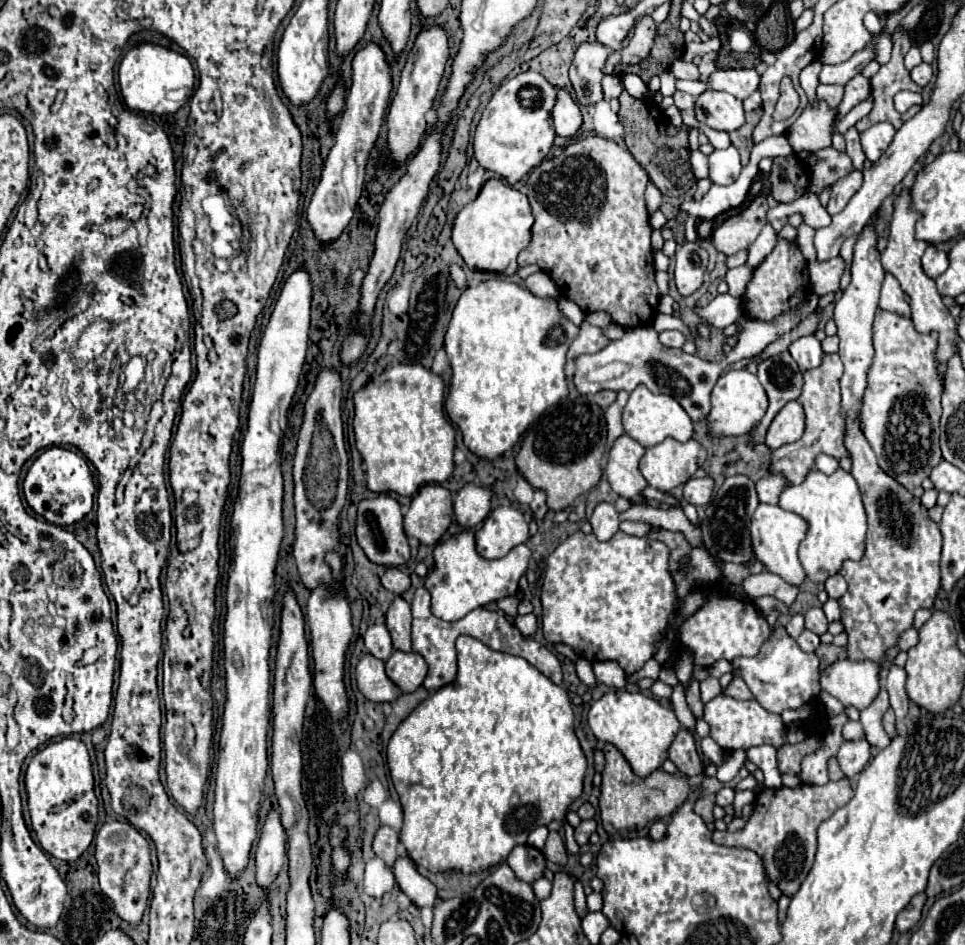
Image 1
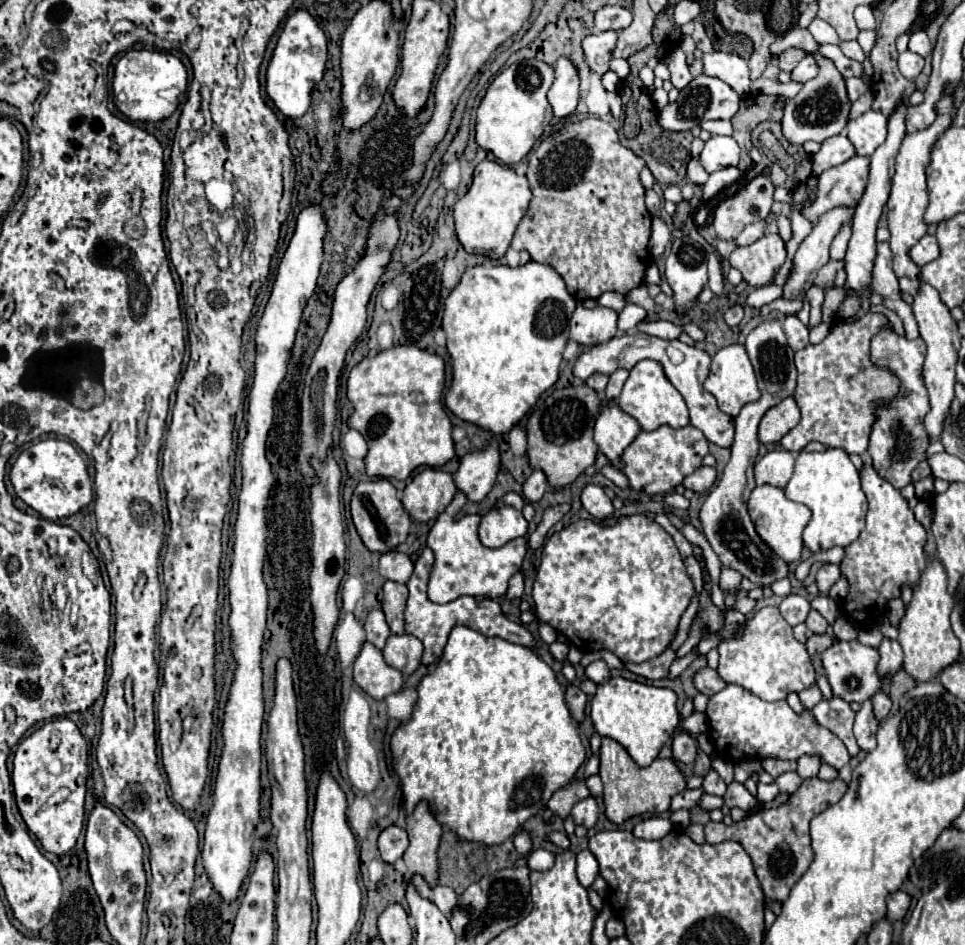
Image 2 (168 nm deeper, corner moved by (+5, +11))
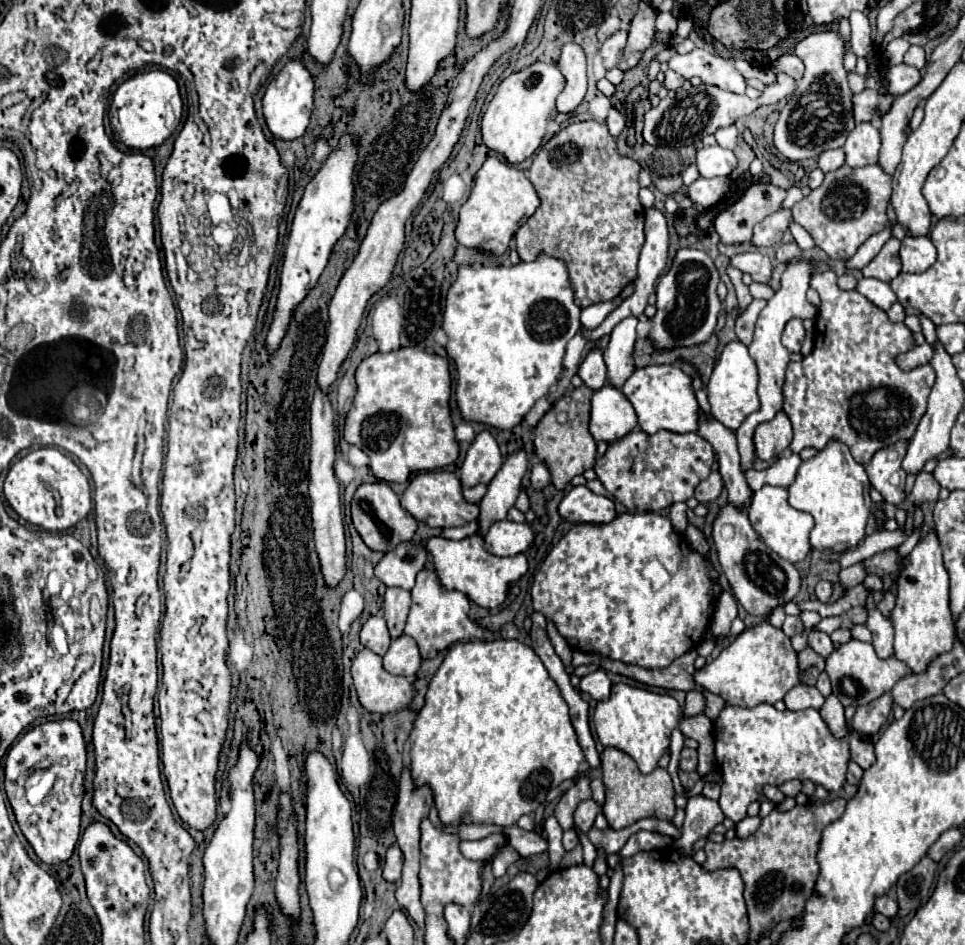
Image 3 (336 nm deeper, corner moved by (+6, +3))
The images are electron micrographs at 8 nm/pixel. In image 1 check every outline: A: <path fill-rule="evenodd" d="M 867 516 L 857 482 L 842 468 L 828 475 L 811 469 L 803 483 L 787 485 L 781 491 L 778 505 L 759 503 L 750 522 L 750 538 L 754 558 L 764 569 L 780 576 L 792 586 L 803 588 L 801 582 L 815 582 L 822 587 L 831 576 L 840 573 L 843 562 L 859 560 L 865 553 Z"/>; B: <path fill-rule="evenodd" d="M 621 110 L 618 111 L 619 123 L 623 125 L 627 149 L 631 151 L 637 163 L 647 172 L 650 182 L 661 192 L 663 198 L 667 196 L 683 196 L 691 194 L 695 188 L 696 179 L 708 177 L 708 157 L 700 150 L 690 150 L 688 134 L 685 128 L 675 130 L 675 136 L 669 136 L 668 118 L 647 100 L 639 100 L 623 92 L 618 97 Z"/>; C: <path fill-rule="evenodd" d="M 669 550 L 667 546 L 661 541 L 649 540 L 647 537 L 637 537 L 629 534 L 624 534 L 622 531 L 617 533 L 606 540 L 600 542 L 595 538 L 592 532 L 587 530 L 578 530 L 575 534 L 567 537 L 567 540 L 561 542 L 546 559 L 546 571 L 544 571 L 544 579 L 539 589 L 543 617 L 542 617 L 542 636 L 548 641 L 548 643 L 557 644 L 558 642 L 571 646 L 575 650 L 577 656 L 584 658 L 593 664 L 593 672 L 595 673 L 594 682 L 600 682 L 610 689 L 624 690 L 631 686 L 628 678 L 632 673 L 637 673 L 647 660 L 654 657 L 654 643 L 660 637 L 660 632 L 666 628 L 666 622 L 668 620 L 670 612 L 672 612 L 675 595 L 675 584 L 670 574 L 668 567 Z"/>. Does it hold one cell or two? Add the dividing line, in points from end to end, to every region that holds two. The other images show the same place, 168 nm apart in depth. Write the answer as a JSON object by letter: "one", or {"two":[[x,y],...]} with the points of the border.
{"A":{"two":[[777,505],[796,513],[807,524],[806,534],[797,549],[805,580]]},"B":{"two":[[690,150],[688,160],[695,179]]},"C":{"two":[[592,662],[614,659],[630,673]]}}

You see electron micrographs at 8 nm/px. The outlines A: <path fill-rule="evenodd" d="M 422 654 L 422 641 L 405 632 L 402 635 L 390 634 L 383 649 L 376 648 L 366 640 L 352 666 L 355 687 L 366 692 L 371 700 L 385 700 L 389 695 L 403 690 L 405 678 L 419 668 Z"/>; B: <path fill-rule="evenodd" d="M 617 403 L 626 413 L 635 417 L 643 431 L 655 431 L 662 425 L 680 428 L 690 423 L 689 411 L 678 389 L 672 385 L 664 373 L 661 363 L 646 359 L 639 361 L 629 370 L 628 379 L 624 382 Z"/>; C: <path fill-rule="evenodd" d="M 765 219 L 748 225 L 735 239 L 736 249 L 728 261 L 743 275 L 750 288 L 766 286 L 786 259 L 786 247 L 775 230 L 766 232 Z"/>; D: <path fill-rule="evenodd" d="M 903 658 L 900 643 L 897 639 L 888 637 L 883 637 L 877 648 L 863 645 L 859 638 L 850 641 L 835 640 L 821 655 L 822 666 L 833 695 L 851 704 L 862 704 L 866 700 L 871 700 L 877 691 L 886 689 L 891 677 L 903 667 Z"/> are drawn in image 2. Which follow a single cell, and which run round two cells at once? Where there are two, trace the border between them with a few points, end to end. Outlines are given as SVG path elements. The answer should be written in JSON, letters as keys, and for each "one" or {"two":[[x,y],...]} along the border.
{"A":{"two":[[381,649],[385,661],[394,668],[397,668],[405,677]]},"B":"one","C":{"two":[[766,233],[750,244],[737,246]]},"D":{"two":[[877,648],[879,658],[876,670],[882,675],[888,673],[891,676]]}}

